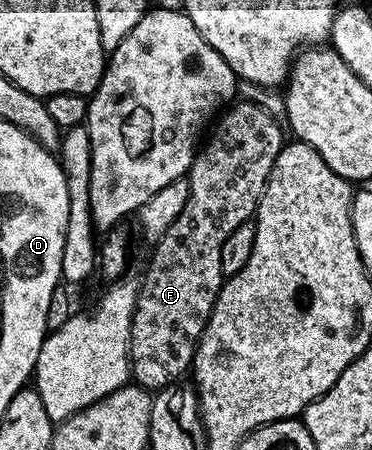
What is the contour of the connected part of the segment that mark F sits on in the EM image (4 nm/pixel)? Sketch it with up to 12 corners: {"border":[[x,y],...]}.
{"border":[[233,102],[138,283],[128,361],[149,393],[189,374],[286,142]]}

